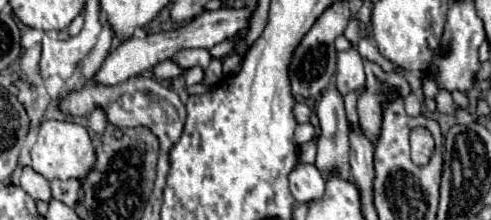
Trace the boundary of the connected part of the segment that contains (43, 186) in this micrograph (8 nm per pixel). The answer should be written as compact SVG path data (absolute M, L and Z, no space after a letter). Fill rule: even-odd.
M23 167L21 187L23 187L33 199L43 199L43 201L49 201L49 199L51 199L49 181L47 181L43 175L39 175L37 171L33 171L31 167Z

